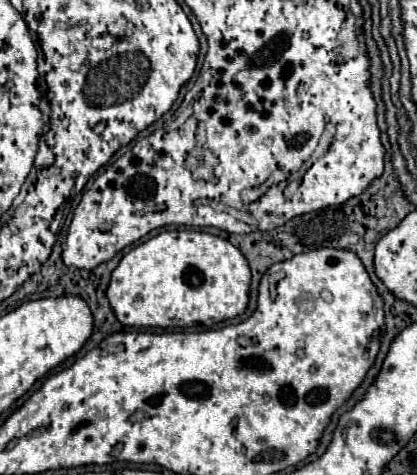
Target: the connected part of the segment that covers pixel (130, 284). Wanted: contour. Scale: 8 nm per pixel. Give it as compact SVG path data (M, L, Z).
M165 230L127 252L113 270L107 298L117 320L137 328L211 328L245 312L251 268L225 238L199 230Z

